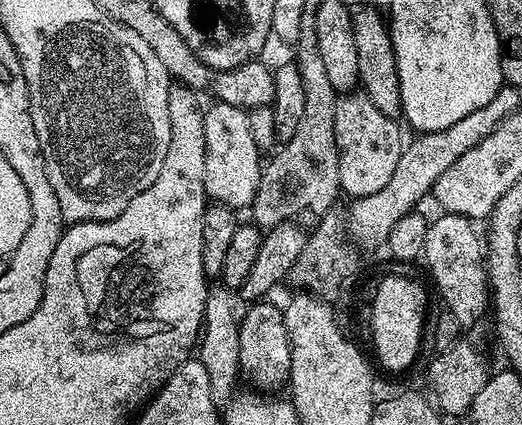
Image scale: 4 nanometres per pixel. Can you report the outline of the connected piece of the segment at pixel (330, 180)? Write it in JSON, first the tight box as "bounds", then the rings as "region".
{"bounds":[250,23,341,230],"region":[[[311,23],[301,26],[301,37],[294,45],[294,63],[302,74],[302,90],[306,90],[306,107],[302,122],[294,130],[294,138],[283,141],[280,153],[263,165],[256,199],[250,205],[251,219],[261,229],[269,230],[276,224],[295,221],[303,212],[323,214],[333,207],[336,195],[341,195],[338,174],[338,150],[334,134],[334,114],[338,93],[330,86],[318,54],[318,34]]]}

